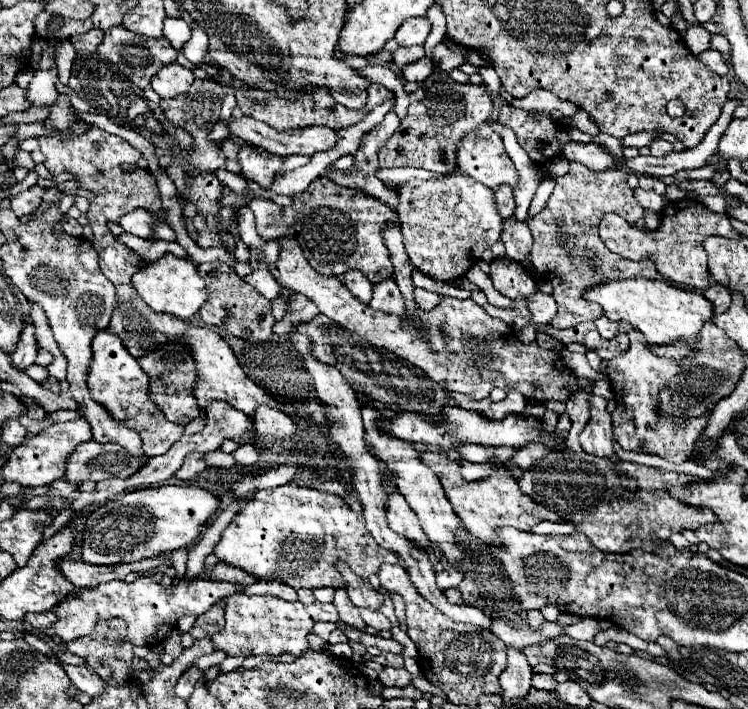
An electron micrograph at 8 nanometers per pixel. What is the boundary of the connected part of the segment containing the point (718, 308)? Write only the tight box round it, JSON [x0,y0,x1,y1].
[704,284,730,316]

